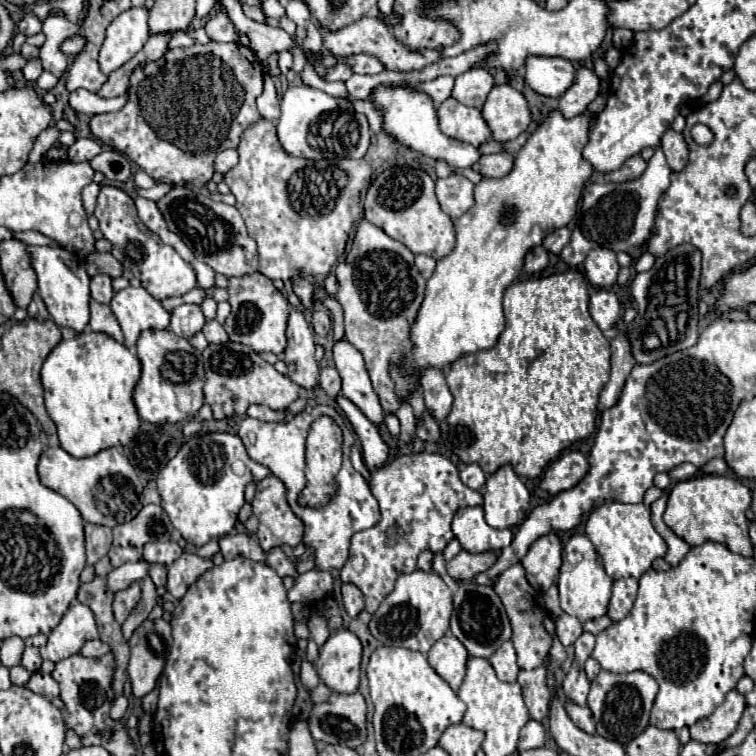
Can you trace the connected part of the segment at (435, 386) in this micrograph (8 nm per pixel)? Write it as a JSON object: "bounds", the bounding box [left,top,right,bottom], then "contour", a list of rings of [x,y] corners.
{"bounds":[421,368,453,422],"contour":[[[425,368],[423,378],[421,378],[421,390],[425,398],[425,406],[435,414],[435,418],[441,422],[445,420],[447,412],[451,410],[453,396],[447,388],[445,382],[445,372],[443,368]]]}

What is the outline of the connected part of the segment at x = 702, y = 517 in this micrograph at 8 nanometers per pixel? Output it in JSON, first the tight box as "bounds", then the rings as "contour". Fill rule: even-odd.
{"bounds":[663,474,753,556],"contour":[[[703,474],[683,482],[677,482],[667,498],[667,510],[663,514],[665,524],[683,540],[693,546],[705,542],[725,544],[731,552],[739,556],[753,556],[753,544],[747,534],[749,520],[745,510],[751,504],[751,490],[733,476]]]}

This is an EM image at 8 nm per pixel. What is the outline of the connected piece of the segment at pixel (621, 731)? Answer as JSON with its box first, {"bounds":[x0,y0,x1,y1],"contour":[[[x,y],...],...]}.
{"bounds":[587,670,659,746],"contour":[[[601,670],[597,678],[591,682],[591,692],[587,700],[593,712],[593,718],[597,722],[597,734],[607,740],[621,742],[623,746],[631,742],[649,726],[649,714],[651,714],[657,690],[659,690],[657,682],[645,672],[615,674],[615,672]]]}

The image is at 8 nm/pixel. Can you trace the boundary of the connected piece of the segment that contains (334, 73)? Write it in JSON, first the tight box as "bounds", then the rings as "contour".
{"bounds":[325,64,351,82],"contour":[[[335,64],[333,68],[327,68],[325,80],[329,82],[347,82],[351,78],[351,68],[347,64]]]}

